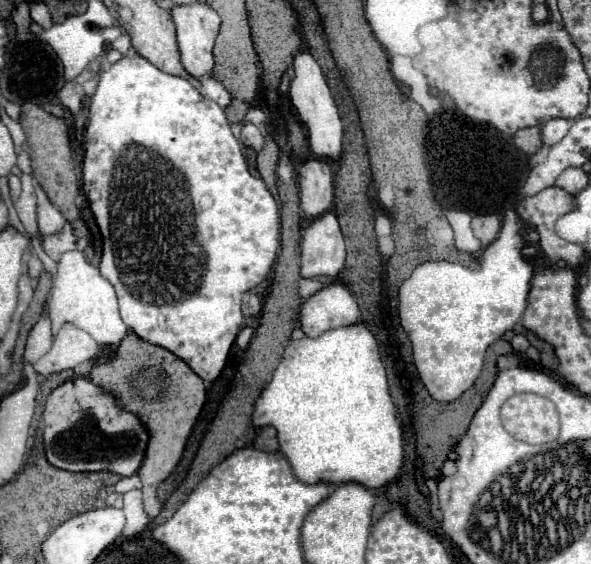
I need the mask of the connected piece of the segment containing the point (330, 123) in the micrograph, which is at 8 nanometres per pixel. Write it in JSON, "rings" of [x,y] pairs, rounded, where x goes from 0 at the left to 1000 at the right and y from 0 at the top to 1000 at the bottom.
{"rings":[[[504,92],[497,99],[497,138],[491,145],[491,177],[504,195],[508,213],[521,223],[525,262],[538,280],[572,280],[579,266],[579,216],[562,167],[552,152],[545,124],[525,92]]]}

